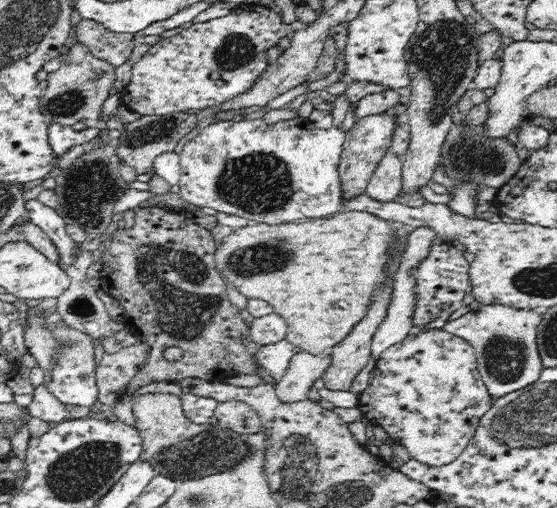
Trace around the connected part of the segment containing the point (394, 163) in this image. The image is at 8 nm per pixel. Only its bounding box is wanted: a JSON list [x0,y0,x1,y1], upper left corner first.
[366,152,402,203]

